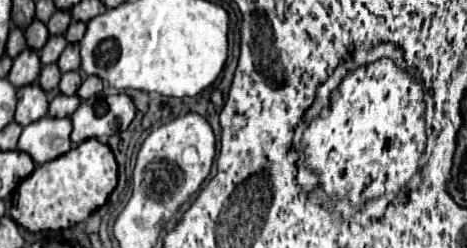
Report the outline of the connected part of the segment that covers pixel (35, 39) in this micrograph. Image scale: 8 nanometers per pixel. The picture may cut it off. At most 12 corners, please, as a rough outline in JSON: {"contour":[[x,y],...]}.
{"contour":[[38,19],[24,31],[28,47],[40,51],[48,41],[48,29]]}

